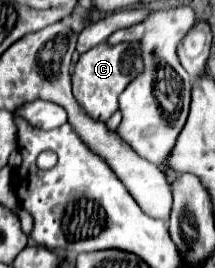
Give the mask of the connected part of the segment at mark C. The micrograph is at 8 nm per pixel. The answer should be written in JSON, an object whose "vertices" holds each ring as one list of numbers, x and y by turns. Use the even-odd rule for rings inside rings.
{"vertices":[[101,42,79,56,73,68,73,94,91,118,105,122,117,112,119,94,139,76,139,72,143,72,143,56,139,50,139,42,121,42,117,46]]}

